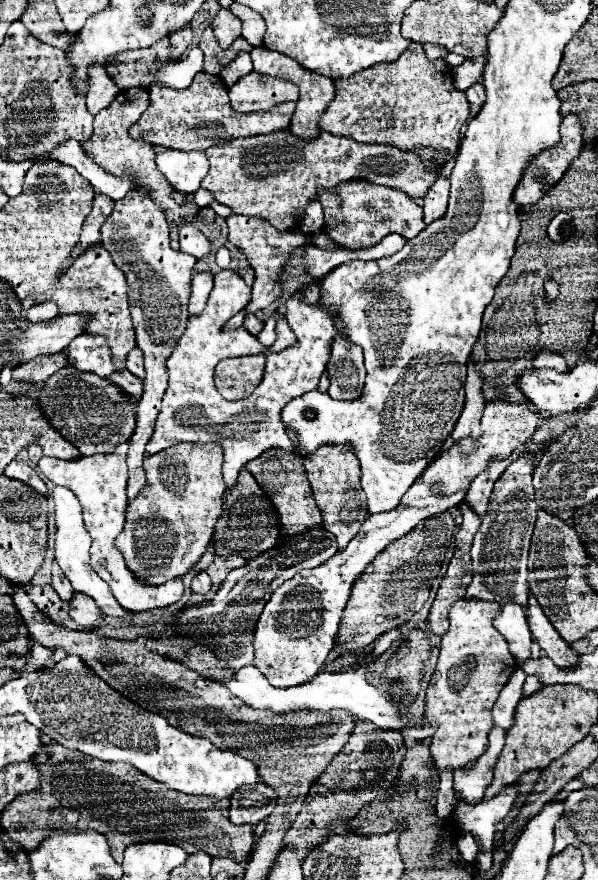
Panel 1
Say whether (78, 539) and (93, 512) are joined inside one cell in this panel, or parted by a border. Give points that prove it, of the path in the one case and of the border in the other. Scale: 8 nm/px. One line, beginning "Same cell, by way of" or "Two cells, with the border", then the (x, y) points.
Two cells, with the border (50, 484), (71, 489), (79, 499), (83, 520), (92, 540), (90, 549), (92, 567), (108, 583), (116, 601), (122, 606)

